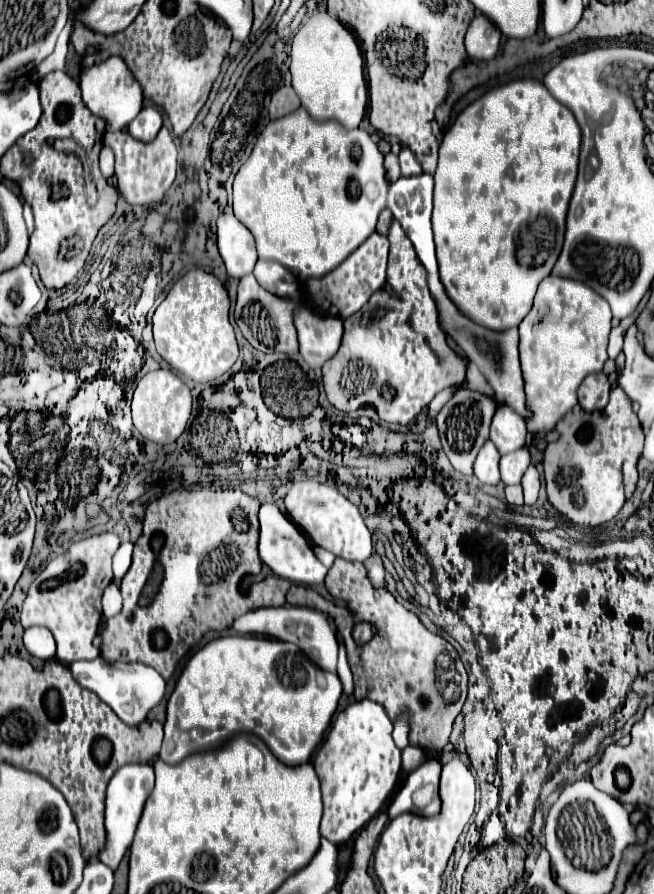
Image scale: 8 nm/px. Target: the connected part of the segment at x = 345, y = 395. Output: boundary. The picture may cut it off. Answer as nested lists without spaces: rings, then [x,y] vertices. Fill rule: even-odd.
[[[392,217],[389,226],[386,223],[377,223],[376,231],[391,241],[387,285],[383,291],[377,291],[369,299],[369,303],[363,309],[359,309],[359,313],[345,319],[345,333],[341,347],[337,355],[323,365],[323,387],[329,403],[339,411],[349,413],[359,409],[361,405],[373,405],[383,421],[407,425],[425,405],[431,403],[431,399],[439,391],[445,389],[447,381],[453,381],[453,385],[465,381],[465,361],[457,357],[455,351],[447,345],[447,337],[437,321],[435,303],[431,301],[427,289],[423,265],[419,263],[413,243],[409,241],[400,223]]]

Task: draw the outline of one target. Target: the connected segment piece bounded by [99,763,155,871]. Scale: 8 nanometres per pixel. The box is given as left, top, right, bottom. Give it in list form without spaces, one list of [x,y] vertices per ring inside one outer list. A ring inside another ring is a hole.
[[[123,765],[121,769],[115,771],[115,775],[111,777],[109,781],[109,787],[107,787],[107,801],[105,801],[105,829],[107,829],[107,845],[105,845],[105,851],[101,851],[99,859],[111,867],[113,871],[117,869],[119,861],[123,859],[123,855],[127,853],[131,841],[133,841],[133,835],[135,835],[135,827],[139,823],[139,817],[141,817],[141,811],[143,811],[143,805],[151,793],[155,785],[155,773],[153,773],[153,767],[151,765]]]

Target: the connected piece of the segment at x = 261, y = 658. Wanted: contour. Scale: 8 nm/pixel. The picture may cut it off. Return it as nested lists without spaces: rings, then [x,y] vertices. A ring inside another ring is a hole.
[[[219,637],[209,641],[205,647],[201,647],[181,671],[177,685],[167,701],[167,721],[165,721],[165,739],[159,757],[169,763],[181,763],[185,757],[201,751],[211,751],[227,743],[237,731],[249,731],[259,735],[271,753],[287,765],[303,765],[311,759],[315,747],[321,743],[327,727],[331,725],[331,717],[337,709],[339,697],[341,697],[341,681],[337,673],[329,673],[319,669],[313,661],[301,663],[297,673],[291,673],[291,689],[283,687],[275,675],[277,661],[285,655],[285,667],[291,667],[295,659],[289,657],[305,657],[295,645],[275,641],[275,639],[261,639],[261,637]]]

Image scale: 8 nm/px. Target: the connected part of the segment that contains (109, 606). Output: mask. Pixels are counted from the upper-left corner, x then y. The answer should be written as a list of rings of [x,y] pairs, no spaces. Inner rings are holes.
[[[111,583],[102,596],[103,615],[115,615],[119,609],[122,609],[122,596],[119,593],[119,587]]]

